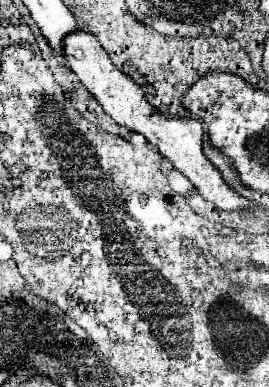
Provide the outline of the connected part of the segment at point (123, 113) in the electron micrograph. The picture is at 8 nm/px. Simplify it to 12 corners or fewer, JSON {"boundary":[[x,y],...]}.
{"boundary":[[89,30],[63,38],[65,64],[221,210],[251,200],[205,158],[195,118],[157,112]]}

